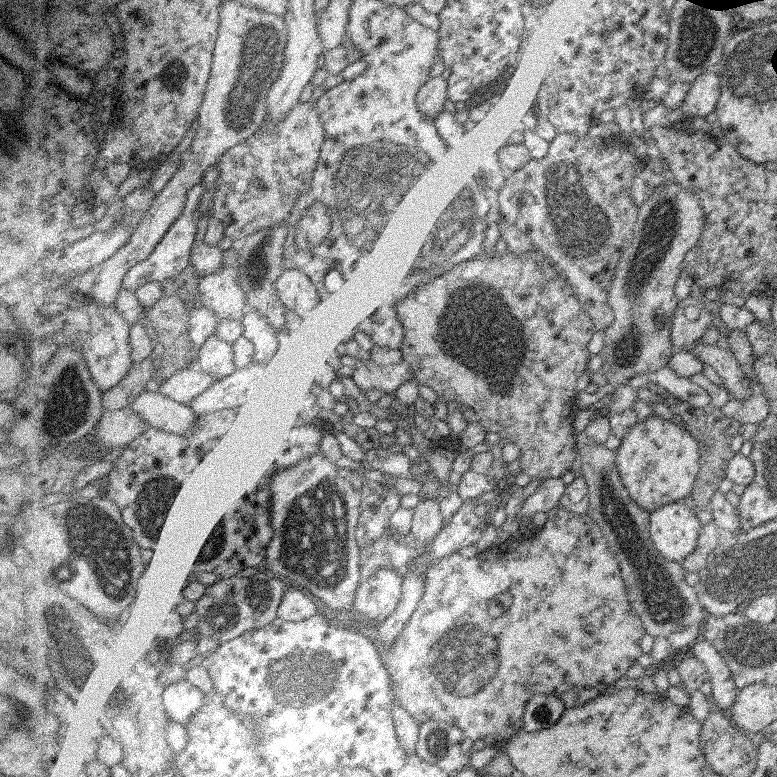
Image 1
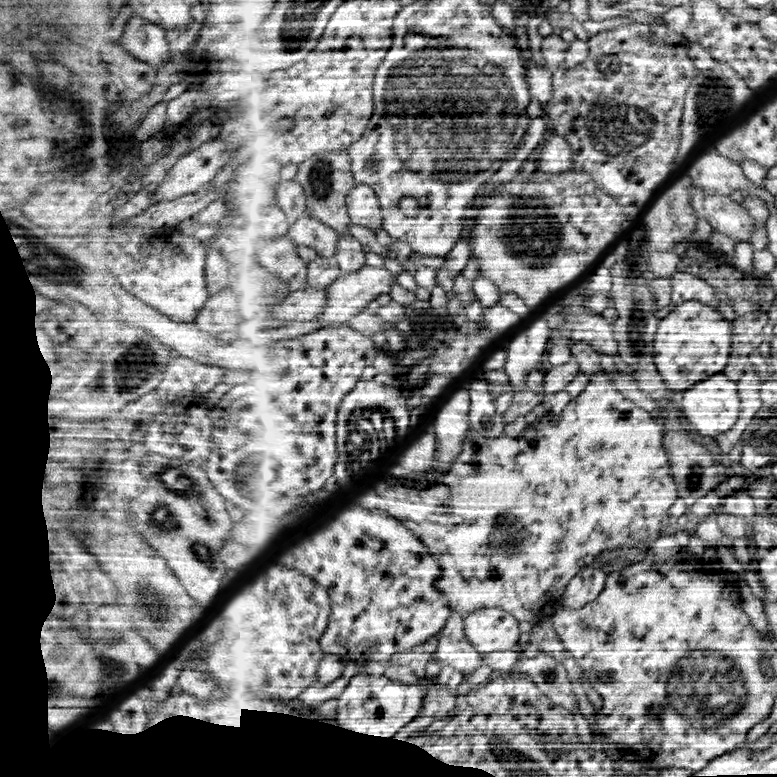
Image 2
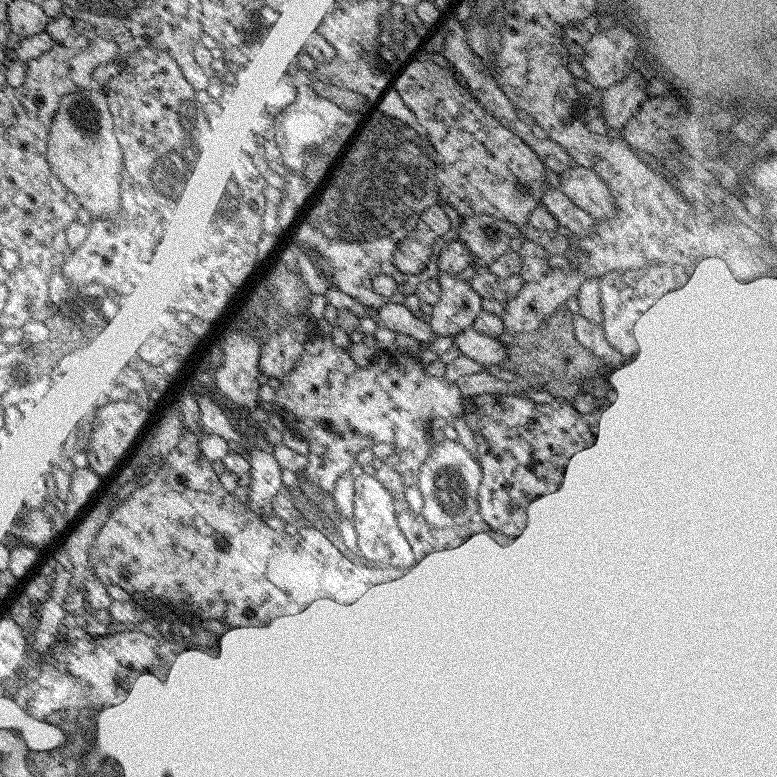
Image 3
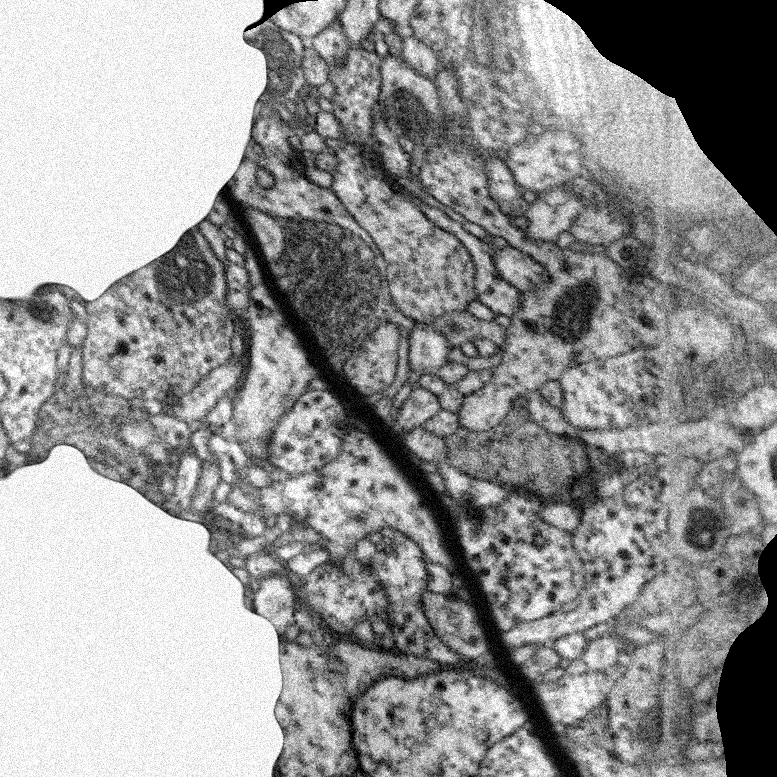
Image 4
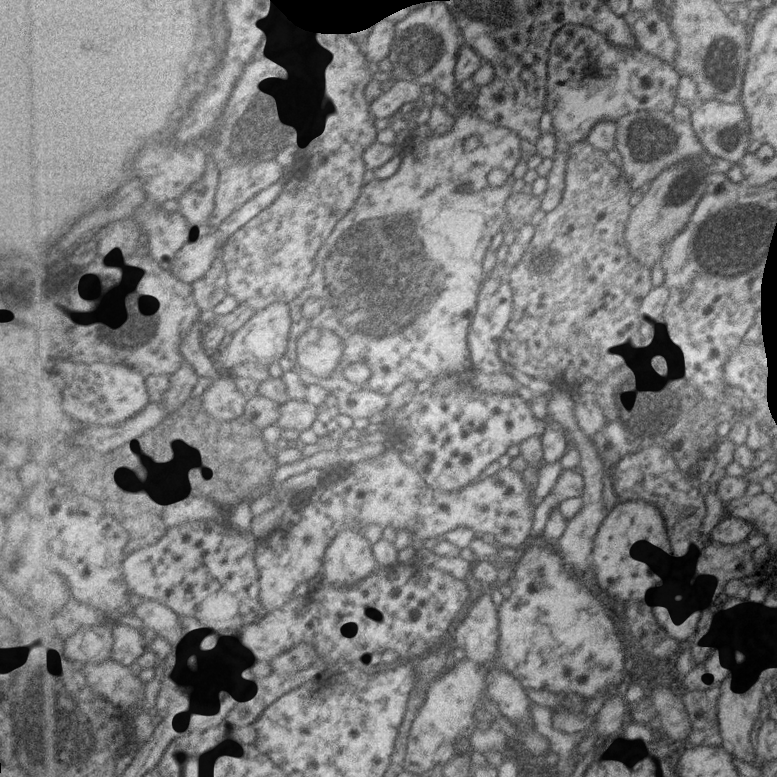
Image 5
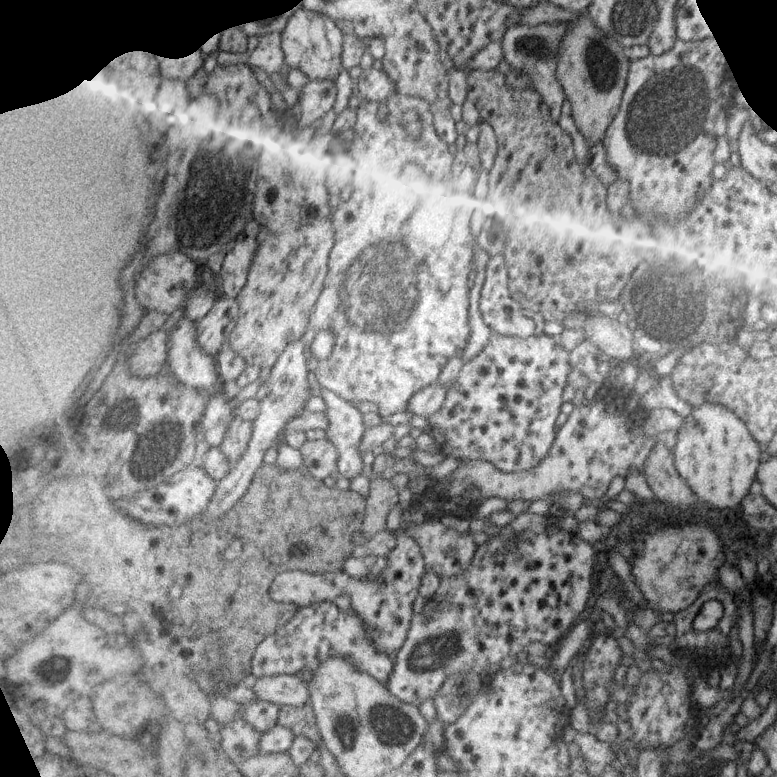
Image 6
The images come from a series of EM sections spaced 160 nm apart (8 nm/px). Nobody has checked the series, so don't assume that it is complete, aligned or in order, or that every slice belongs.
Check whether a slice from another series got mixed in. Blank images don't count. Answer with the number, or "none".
none

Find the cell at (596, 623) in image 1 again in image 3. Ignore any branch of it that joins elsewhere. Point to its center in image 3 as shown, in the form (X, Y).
(183, 543)

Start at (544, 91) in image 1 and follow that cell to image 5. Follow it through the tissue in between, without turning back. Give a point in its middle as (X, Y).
(591, 81)

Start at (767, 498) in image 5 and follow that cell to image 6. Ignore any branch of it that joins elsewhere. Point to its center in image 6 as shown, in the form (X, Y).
(724, 373)

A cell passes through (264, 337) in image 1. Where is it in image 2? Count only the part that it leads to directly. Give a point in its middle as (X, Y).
(310, 231)

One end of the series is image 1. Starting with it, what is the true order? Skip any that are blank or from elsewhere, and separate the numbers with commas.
1, 2, 3, 4, 5, 6

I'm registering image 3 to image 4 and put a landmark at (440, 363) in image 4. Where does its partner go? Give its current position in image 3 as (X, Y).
(483, 261)

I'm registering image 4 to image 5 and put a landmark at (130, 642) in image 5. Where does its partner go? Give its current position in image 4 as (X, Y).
(583, 644)

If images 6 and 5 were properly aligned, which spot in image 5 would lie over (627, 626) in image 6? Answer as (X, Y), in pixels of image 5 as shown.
(481, 683)

